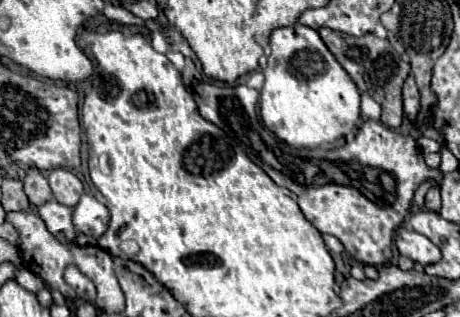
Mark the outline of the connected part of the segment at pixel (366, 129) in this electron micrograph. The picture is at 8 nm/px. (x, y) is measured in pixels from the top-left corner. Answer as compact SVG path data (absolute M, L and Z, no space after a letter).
M194 80L192 94L194 94L194 100L198 104L202 118L206 118L208 122L226 130L226 134L232 136L242 146L246 156L252 162L256 162L278 186L294 192L298 196L298 206L300 206L302 214L320 232L340 238L344 248L362 264L382 266L382 264L390 262L394 228L404 220L404 216L412 204L414 190L426 180L434 180L436 184L440 184L444 178L444 172L440 168L430 168L424 162L424 154L412 136L394 132L376 120L366 120L364 126L360 128L358 136L354 138L354 142L348 142L340 148L326 148L326 150L324 148L314 148L314 150L292 148L290 150L282 142L278 146L278 140L270 130L262 128L262 132L260 132L260 120L258 120L257 113L259 93L256 90L252 90L244 84L218 88L214 84L204 84L200 80Z

